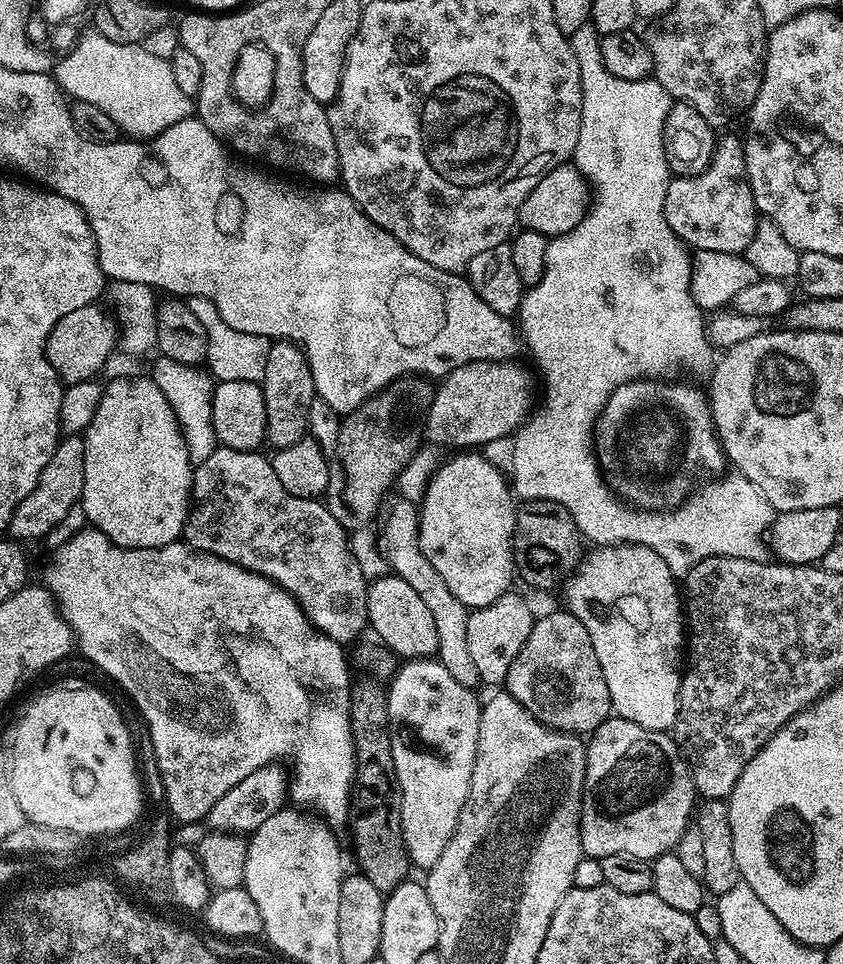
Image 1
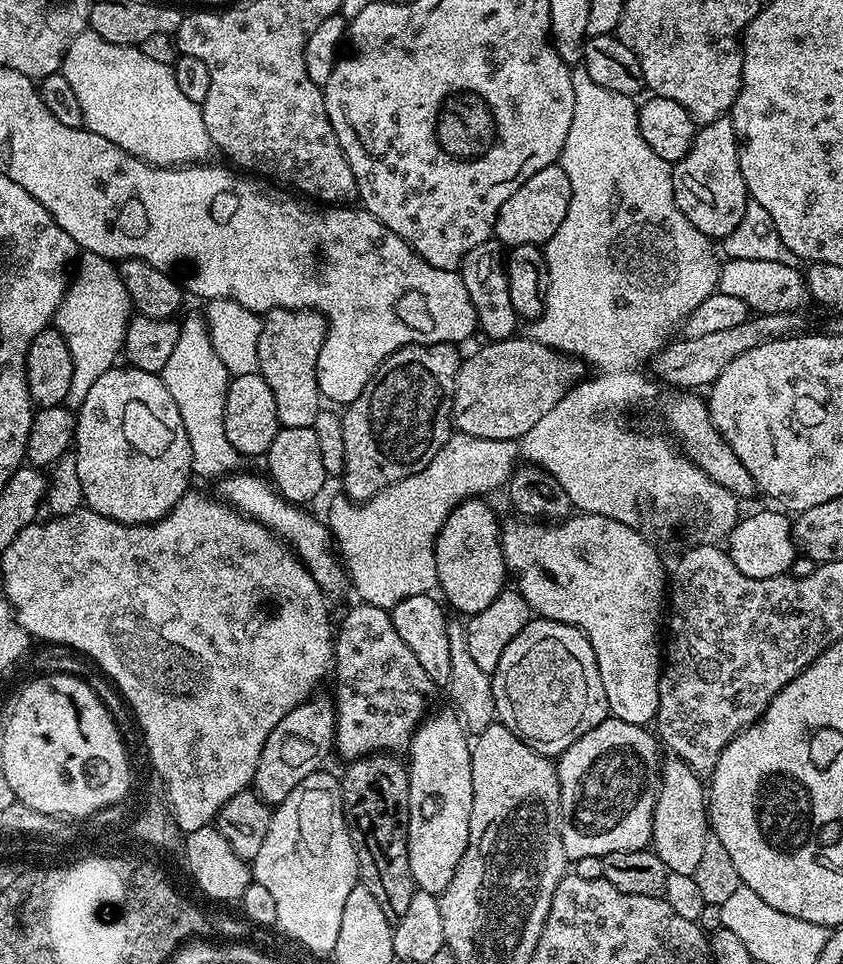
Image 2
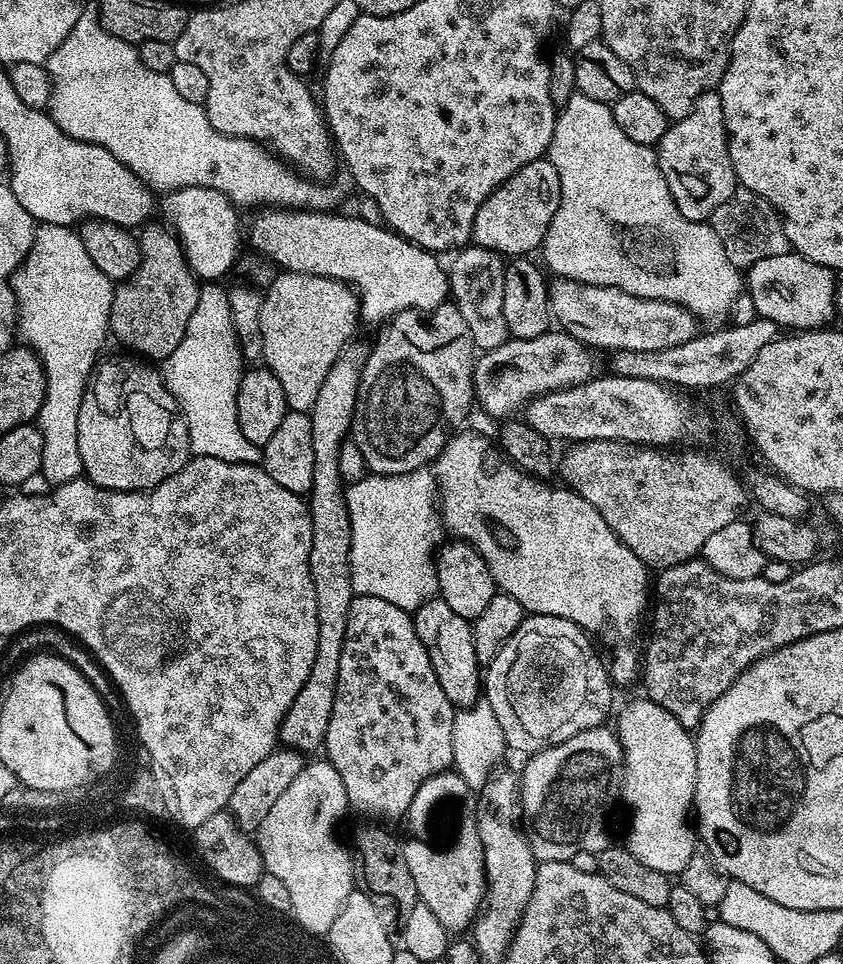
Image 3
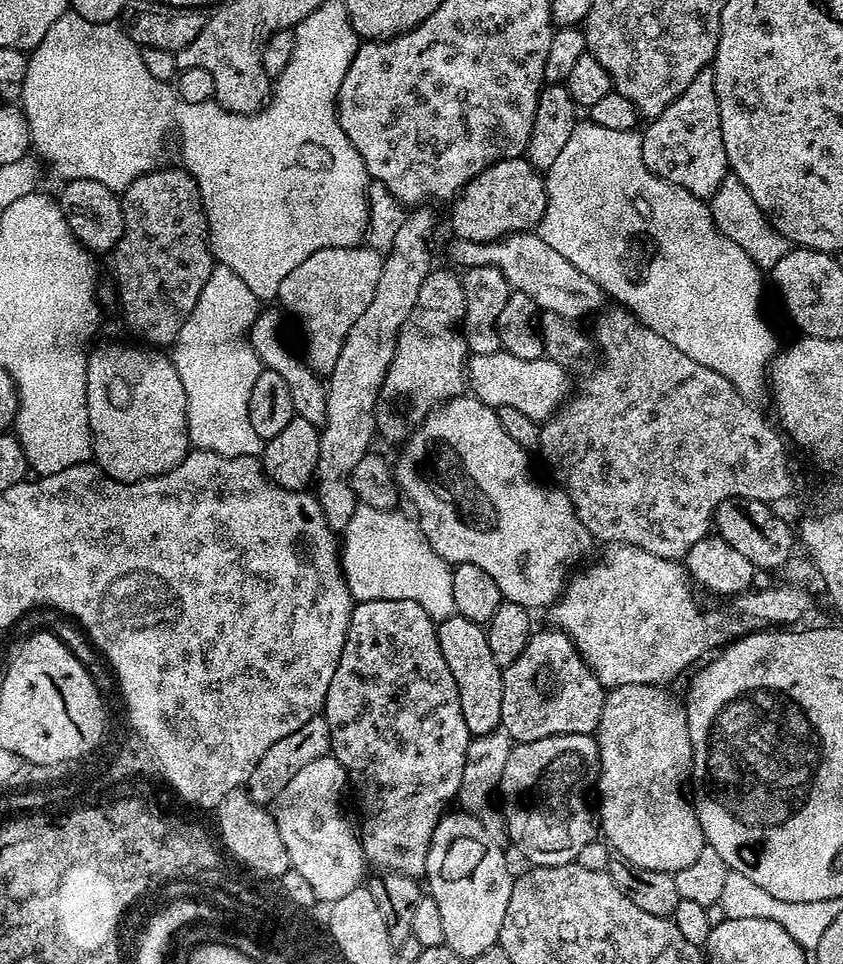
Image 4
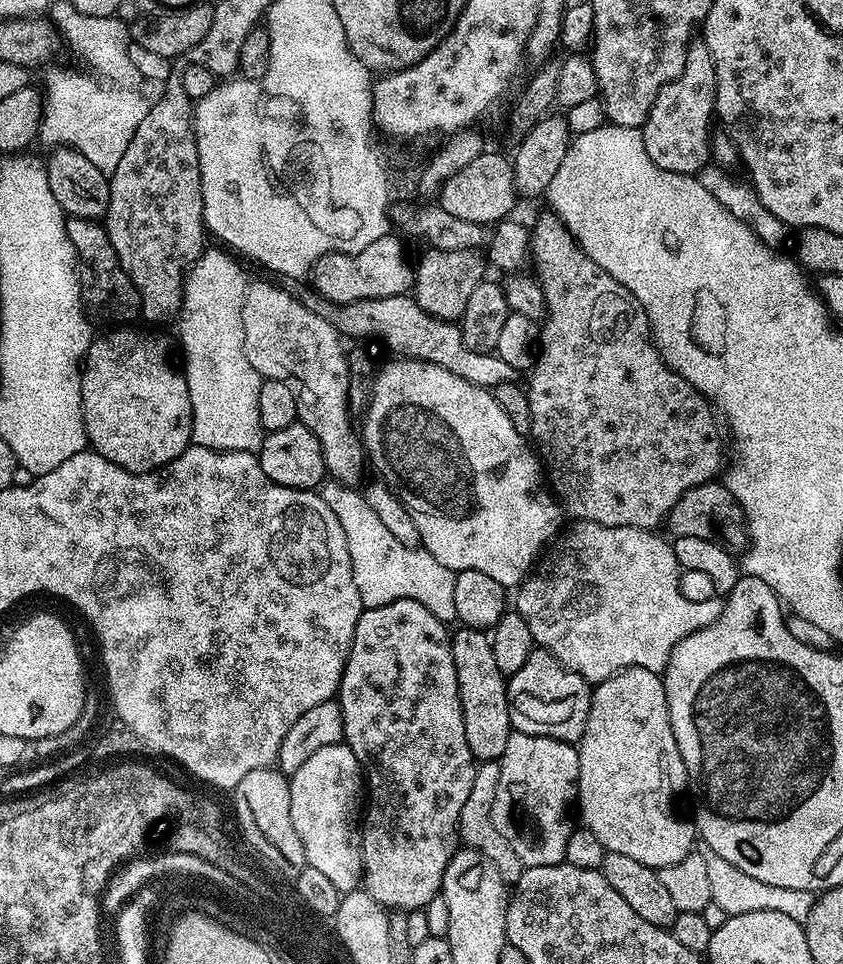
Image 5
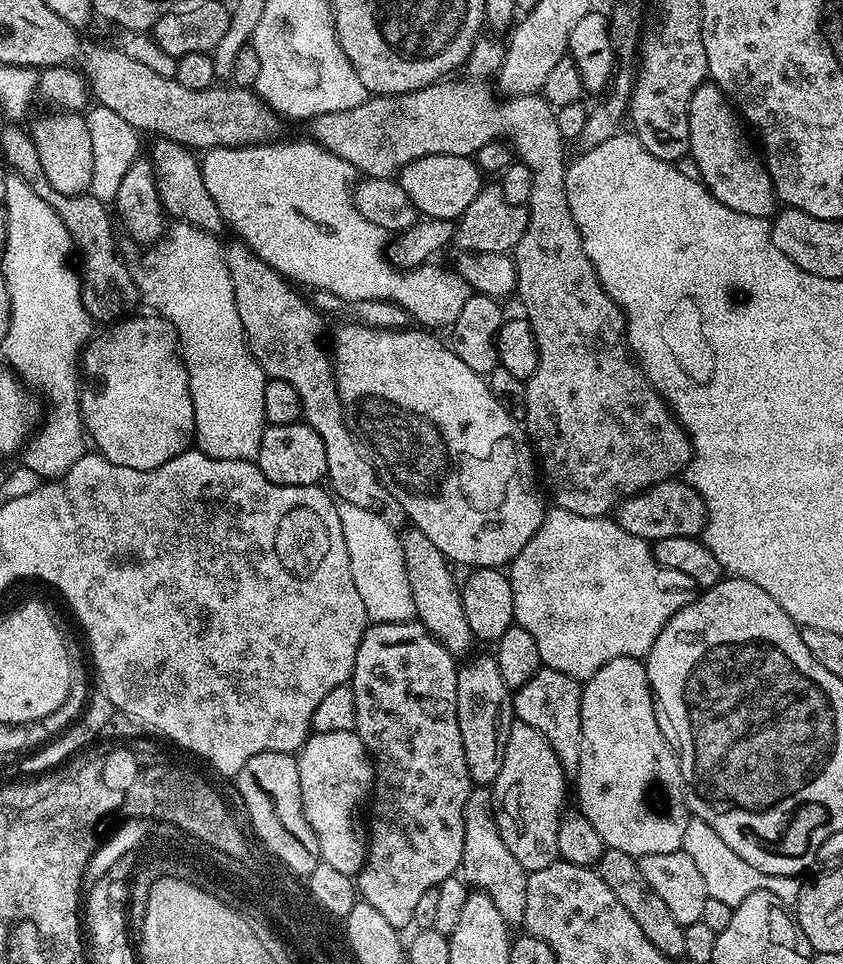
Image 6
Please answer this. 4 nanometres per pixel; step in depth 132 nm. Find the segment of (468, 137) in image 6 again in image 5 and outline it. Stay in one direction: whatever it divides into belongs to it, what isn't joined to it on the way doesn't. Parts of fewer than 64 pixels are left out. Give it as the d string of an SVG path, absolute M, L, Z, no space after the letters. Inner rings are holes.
M547 214L548 216L540 216L536 220L536 225L530 228L530 260L534 265L536 263L535 279L538 281L542 294L545 295L545 310L547 315L542 321L542 327L538 332L538 355L535 364L530 369L530 375L527 377L526 391L528 393L528 401L530 402L530 418L532 419L531 439L534 441L535 451L538 453L539 459L542 461L543 467L546 469L546 480L550 485L551 491L554 493L557 501L562 505L563 511L572 515L576 520L589 520L590 522L598 522L602 526L630 526L631 528L646 528L656 530L667 521L670 510L674 510L674 506L680 501L691 488L697 488L703 484L711 484L717 479L716 476L721 475L722 469L726 464L726 456L724 460L724 440L720 437L720 428L722 432L722 424L718 419L717 413L714 411L708 400L701 394L697 388L690 386L690 382L686 382L686 378L679 376L674 369L666 366L666 362L662 358L662 354L656 349L656 341L652 339L652 327L648 325L648 315L646 310L642 310L642 306L638 302L638 298L634 298L634 294L630 294L630 290L626 290L626 286L622 286L622 282L618 282L618 278L614 278L610 274L606 274L606 270L602 270L602 266L598 266L598 262L594 262L594 258L590 258L579 246L578 241L572 237L570 230L564 223L560 221L560 217L555 214Z

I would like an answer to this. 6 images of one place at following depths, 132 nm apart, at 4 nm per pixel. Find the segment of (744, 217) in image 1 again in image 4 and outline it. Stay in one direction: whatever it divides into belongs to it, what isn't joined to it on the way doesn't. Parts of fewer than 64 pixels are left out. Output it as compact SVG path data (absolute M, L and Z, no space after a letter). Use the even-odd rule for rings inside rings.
M705 70L658 114L658 118L647 121L640 145L642 162L658 178L674 186L682 186L699 200L707 201L722 185L730 169L726 158L726 146L722 146L722 118L718 114L718 98L714 86L714 73Z

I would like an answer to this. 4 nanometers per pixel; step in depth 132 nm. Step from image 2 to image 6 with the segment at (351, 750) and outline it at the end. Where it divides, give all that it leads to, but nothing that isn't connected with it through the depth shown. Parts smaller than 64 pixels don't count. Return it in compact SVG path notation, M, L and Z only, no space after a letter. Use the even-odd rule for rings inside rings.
M415 618L389 624L369 623L368 628L362 634L358 654L354 658L350 686L354 690L354 706L356 707L355 731L362 738L369 756L374 758L374 791L370 796L372 820L370 816L368 859L364 861L364 869L360 871L358 877L358 896L363 903L374 906L374 910L378 910L378 914L382 914L382 918L386 918L386 922L390 922L390 926L398 930L404 930L404 927L412 924L416 904L422 899L422 894L426 894L426 890L437 888L443 880L460 872L462 850L464 849L464 807L466 798L471 794L474 785L470 778L470 770L466 766L466 750L462 750L462 730L458 730L457 671L457 657L450 655L446 646L442 646L442 642L435 640L426 630L426 626L422 626Z

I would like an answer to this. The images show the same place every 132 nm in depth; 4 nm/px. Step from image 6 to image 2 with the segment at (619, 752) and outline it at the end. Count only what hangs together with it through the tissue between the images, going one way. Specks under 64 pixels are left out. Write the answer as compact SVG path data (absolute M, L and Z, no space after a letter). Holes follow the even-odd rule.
M675 758L663 761L660 770L660 792L656 796L654 818L652 819L651 851L662 858L669 872L692 876L698 870L698 861L710 834L708 810L706 807L705 781L686 762Z

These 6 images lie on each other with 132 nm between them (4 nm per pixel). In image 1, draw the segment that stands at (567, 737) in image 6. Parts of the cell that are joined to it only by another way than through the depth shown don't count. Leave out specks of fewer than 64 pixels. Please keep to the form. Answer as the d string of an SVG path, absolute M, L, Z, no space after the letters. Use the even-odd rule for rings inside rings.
M567 610L559 611L533 623L530 638L510 665L503 687L548 728L591 734L613 715L610 690L606 678L602 678L602 666L598 666L598 654L594 654L586 626Z

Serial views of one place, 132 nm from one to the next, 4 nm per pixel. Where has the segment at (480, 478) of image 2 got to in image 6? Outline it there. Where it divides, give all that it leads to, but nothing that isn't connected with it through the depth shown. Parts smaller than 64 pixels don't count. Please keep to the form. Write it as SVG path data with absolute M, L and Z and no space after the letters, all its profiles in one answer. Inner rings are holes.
M336 500L338 522L342 522L342 534L346 538L346 554L350 554L350 574L354 574L354 586L366 606L369 621L374 624L402 622L415 617L414 594L410 594L410 581L406 579L406 562L402 558L402 546L397 529L391 528L378 514L362 510L345 500Z

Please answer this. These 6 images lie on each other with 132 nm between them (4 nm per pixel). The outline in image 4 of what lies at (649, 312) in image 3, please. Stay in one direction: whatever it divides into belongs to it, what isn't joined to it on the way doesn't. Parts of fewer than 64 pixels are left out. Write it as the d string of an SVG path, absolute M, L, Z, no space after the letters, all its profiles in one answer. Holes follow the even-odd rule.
M535 231L515 232L490 241L453 239L451 243L448 256L457 264L457 269L494 266L502 270L502 278L506 278L509 289L526 294L526 298L535 302L541 313L553 312L566 320L580 322L583 316L591 317L605 307L606 293L600 289L598 282L594 282L594 278L586 278L586 274L582 274L578 266L566 262L566 258L562 258L558 250L546 246L546 242L542 242Z

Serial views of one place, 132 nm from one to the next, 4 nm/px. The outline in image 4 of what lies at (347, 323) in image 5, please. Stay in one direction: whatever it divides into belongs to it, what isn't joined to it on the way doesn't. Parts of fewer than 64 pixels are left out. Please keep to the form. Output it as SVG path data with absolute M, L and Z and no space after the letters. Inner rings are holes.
M503 350L494 354L471 354L466 365L466 384L471 395L492 408L510 406L543 422L556 413L557 408L569 399L574 384L568 381L569 369L556 361L538 358L514 358Z

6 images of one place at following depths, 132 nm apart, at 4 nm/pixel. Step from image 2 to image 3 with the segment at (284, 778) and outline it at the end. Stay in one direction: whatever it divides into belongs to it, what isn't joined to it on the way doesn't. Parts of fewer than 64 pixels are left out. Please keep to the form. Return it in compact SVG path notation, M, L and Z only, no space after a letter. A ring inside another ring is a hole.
M341 354L330 366L330 374L318 390L318 398L311 410L312 437L314 438L314 482L312 489L306 493L308 513L312 519L312 541L310 542L310 578L314 578L314 598L318 601L318 650L314 653L314 666L310 666L310 675L302 682L298 698L286 710L280 723L279 741L285 747L292 747L304 754L323 745L326 726L330 722L330 710L334 706L334 690L338 690L338 661L342 659L342 642L346 638L346 626L350 614L350 602L353 598L352 575L350 574L350 510L346 506L346 481L342 470L338 470L338 454L344 441L349 439L352 430L352 419L356 403L360 397L361 357Z

